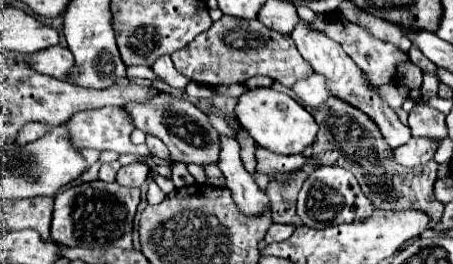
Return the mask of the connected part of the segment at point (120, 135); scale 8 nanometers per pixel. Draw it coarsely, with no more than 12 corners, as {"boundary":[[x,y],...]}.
{"boundary":[[119,107],[79,111],[63,127],[75,149],[150,154]]}

